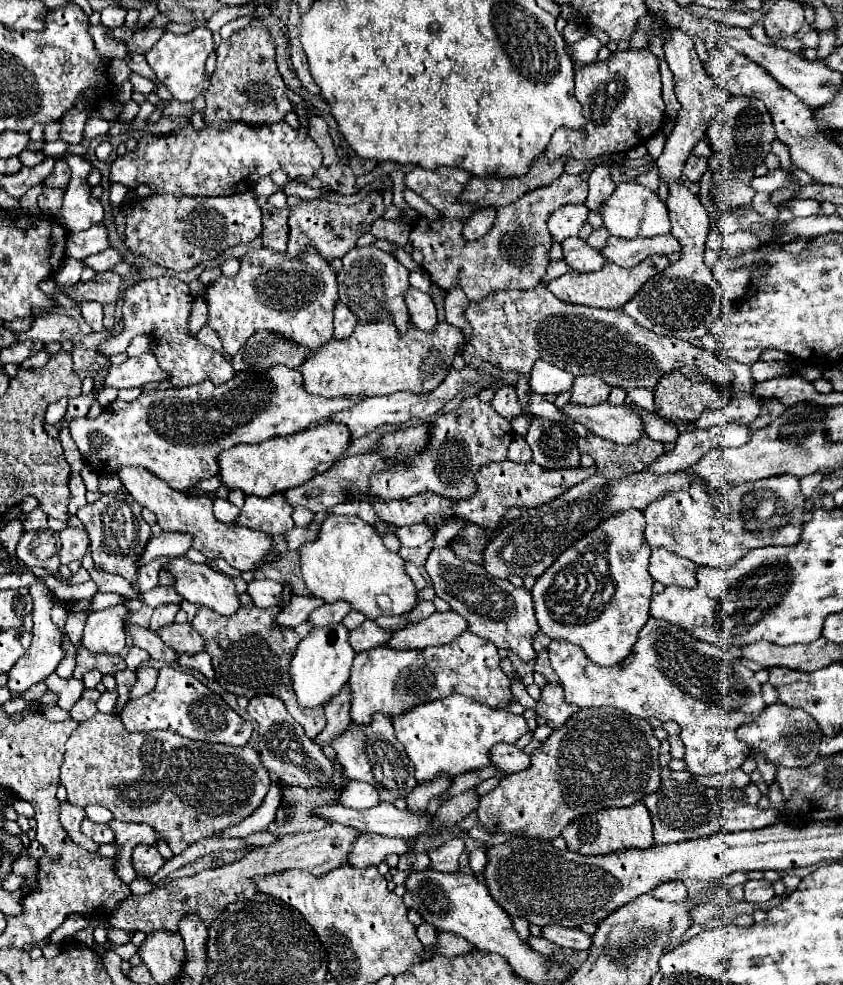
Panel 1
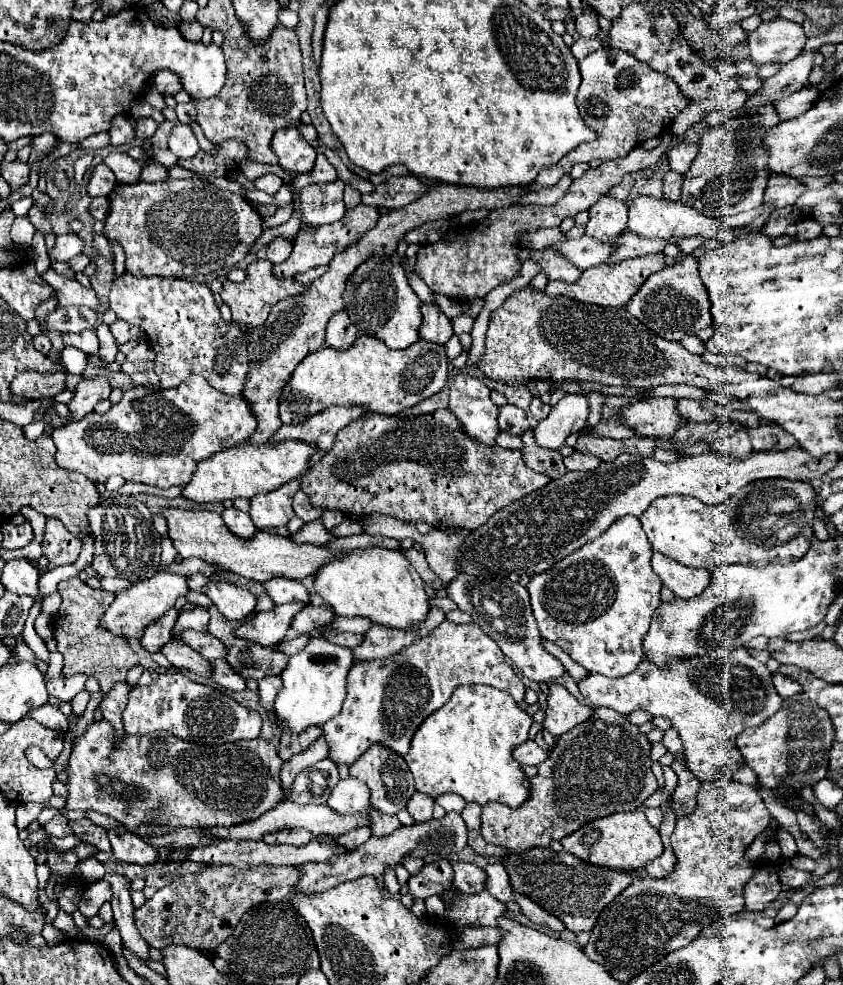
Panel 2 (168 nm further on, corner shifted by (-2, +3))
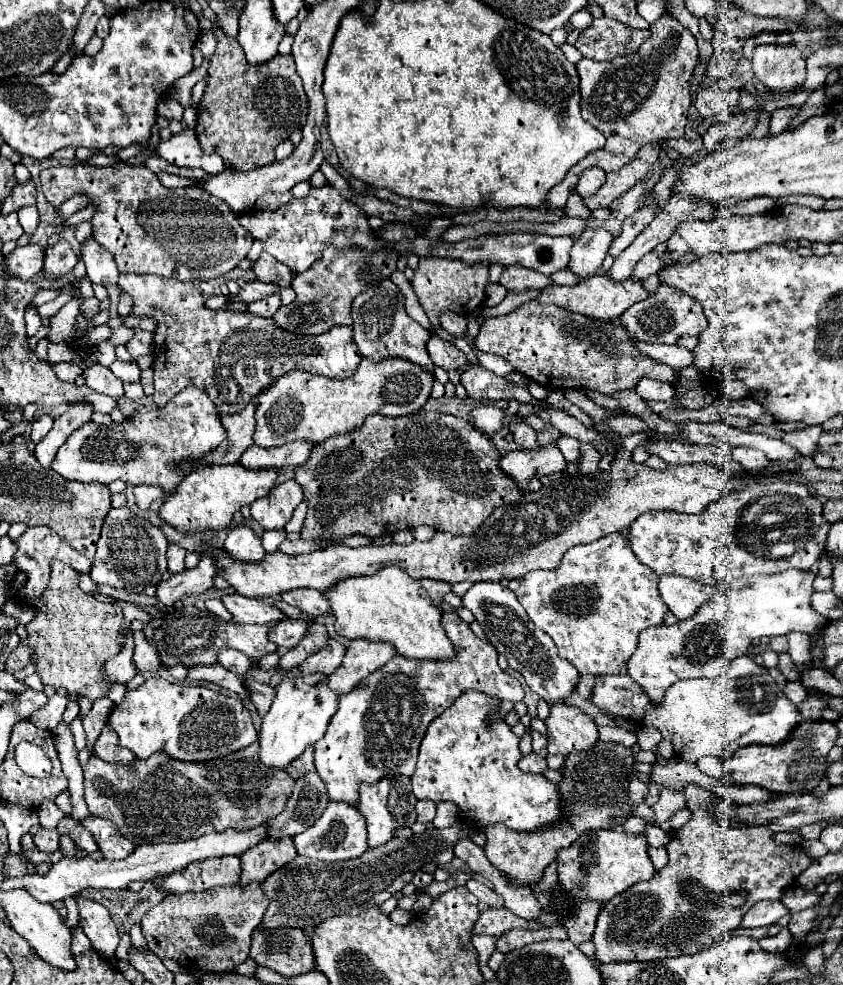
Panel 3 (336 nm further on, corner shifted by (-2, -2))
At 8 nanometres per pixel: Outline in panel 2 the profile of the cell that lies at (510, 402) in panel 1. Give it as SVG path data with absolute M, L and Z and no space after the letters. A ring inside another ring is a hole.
M514 404L500 406L498 422L500 422L500 430L510 432L510 434L522 434L530 426L526 422L526 412Z

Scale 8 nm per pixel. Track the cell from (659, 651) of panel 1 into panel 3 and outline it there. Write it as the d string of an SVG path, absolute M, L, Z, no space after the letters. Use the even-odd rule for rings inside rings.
M748 655L734 659L730 669L716 679L686 679L674 683L660 705L654 705L628 675L598 677L592 703L616 717L656 727L662 737L674 745L674 753L692 763L706 755L728 761L736 749L746 745L780 745L802 721L796 705L784 697L768 671L758 667Z

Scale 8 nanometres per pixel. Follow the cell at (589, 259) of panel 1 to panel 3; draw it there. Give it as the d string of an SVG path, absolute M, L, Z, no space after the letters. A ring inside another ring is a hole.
M514 265L514 267L506 267L500 275L500 285L506 291L526 291L526 289L544 289L548 285L552 285L548 275L542 275L538 271Z

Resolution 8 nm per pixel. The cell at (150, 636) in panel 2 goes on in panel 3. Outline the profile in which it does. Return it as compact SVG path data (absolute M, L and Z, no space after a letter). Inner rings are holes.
M134 631L134 657L132 663L136 667L138 673L156 673L160 669L160 659L156 653L154 643L150 643L146 639L146 635L142 631Z

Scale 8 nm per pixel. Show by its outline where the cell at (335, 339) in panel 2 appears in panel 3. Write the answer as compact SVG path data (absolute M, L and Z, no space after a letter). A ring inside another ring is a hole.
M120 275L118 285L122 291L126 291L134 299L134 317L152 317L156 319L156 331L154 331L154 403L158 407L164 407L178 391L186 389L188 385L194 385L210 397L210 401L218 407L218 415L232 415L242 411L260 391L270 387L278 377L290 373L290 371L308 371L318 373L330 379L346 379L354 375L358 369L362 355L352 339L352 327L340 325L332 327L326 333L320 335L294 335L288 331L282 331L274 319L262 319L258 315L250 313L238 313L238 311L210 311L202 303L200 289L192 281L178 281L178 279L166 279L158 275Z

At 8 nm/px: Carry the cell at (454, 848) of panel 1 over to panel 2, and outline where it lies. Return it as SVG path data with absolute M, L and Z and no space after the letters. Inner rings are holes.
M450 862L452 870L454 870L454 888L466 894L476 894L484 890L484 882L486 882L486 874L482 868L478 868L476 864L468 864L468 862Z

